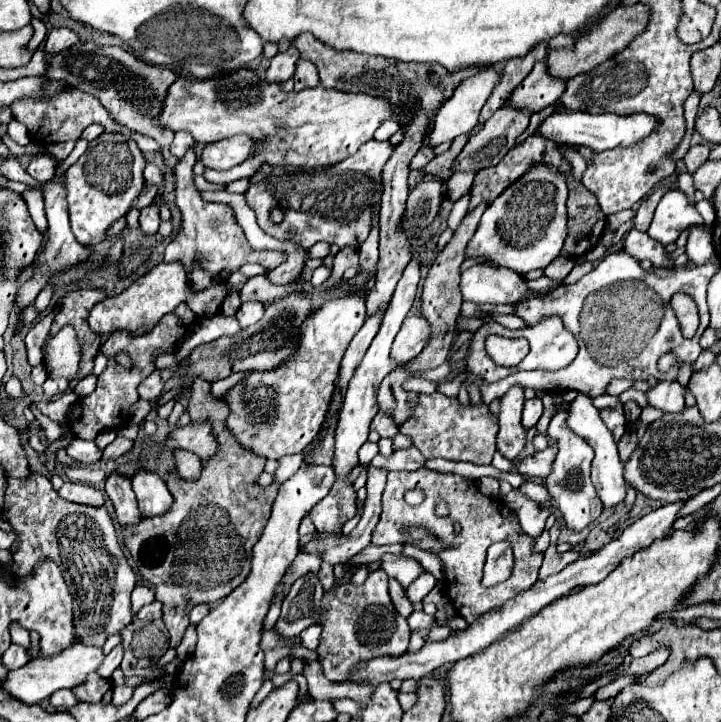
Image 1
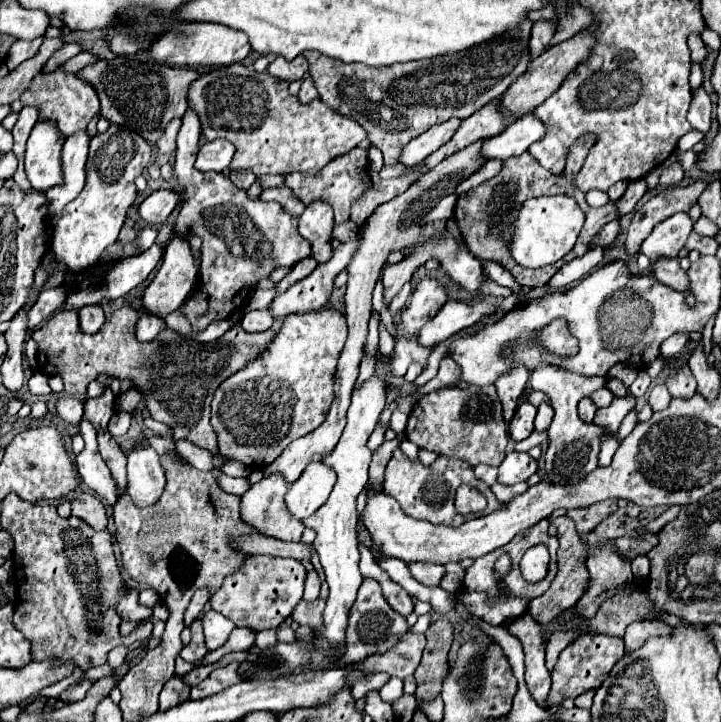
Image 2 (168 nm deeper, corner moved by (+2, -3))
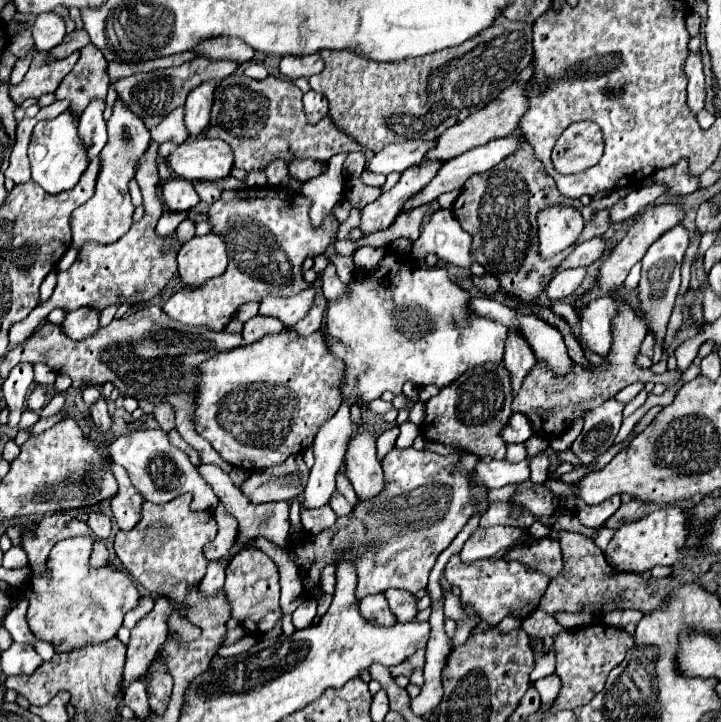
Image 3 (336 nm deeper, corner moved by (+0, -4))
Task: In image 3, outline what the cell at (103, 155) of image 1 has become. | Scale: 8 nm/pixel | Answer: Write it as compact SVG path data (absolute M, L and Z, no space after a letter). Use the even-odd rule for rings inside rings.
M118 98L114 102L114 112L108 120L108 144L100 152L102 170L96 182L96 194L84 206L72 212L72 246L80 248L84 242L90 242L90 240L100 242L100 244L110 244L122 238L130 230L134 204L130 200L128 182L134 178L136 164L146 152L148 144L150 144L148 128Z

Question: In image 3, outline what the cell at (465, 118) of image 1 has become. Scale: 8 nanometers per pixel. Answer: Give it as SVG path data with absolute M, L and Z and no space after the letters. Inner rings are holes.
M400 142L400 144L392 144L392 146L384 146L384 150L376 152L366 168L374 174L384 174L388 176L390 172L404 172L410 166L416 166L424 154L432 148L434 142Z

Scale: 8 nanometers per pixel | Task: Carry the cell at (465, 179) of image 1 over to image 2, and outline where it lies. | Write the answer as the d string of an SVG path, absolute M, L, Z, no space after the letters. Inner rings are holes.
M448 195L446 199L442 199L434 211L430 211L428 219L436 221L436 219L450 219L454 215L454 205L456 205L458 195Z

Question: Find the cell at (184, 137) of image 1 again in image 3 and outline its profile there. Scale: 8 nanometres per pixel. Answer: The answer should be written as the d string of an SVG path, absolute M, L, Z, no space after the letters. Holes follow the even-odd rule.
M184 108L180 110L172 110L172 114L166 114L166 118L162 118L162 122L158 126L154 126L150 130L152 140L156 140L158 144L170 140L174 144L186 142L188 140L188 128L184 126Z

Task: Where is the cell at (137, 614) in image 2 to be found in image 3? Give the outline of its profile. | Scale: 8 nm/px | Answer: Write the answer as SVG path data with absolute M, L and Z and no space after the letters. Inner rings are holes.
M78 536L62 540L52 548L44 576L32 576L22 588L8 592L12 598L8 610L12 610L20 600L28 600L26 620L32 634L38 640L50 642L56 654L114 638L122 626L124 614L140 600L136 584L124 570L112 564L92 568L88 564L90 554L92 538Z

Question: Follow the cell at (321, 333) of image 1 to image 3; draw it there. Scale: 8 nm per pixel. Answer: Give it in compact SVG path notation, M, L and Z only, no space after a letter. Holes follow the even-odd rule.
M286 328L280 334L266 336L254 344L218 352L210 360L202 362L198 372L194 396L196 410L192 412L196 432L206 438L226 462L246 472L276 466L288 456L310 448L318 428L336 414L342 402L340 382L344 362L326 348L322 332L304 338Z

